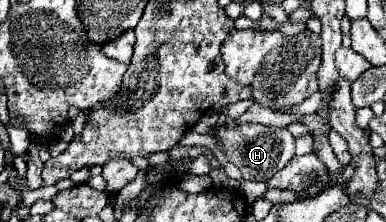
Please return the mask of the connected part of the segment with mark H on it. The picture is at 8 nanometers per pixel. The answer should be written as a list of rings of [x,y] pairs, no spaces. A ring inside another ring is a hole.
[[[224,124],[218,128],[218,140],[226,150],[226,156],[230,162],[234,162],[244,180],[270,180],[278,170],[282,170],[292,158],[296,150],[296,140],[286,128],[270,128],[262,124]]]

